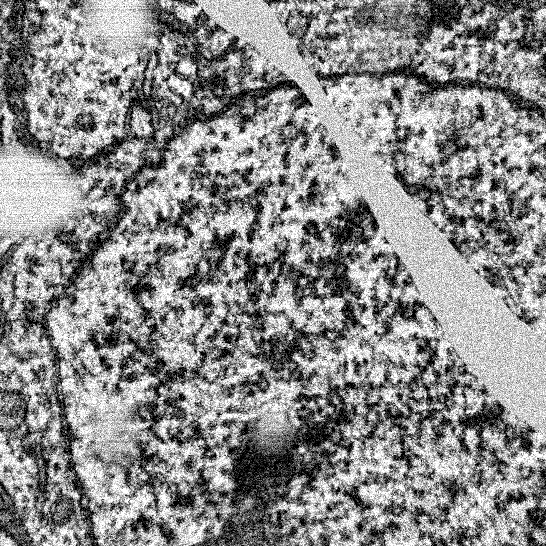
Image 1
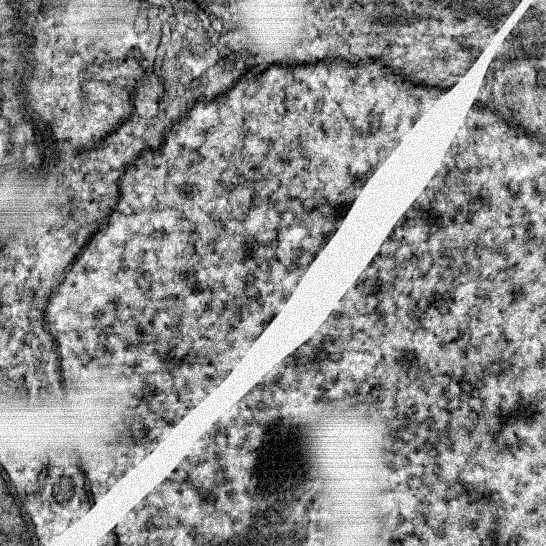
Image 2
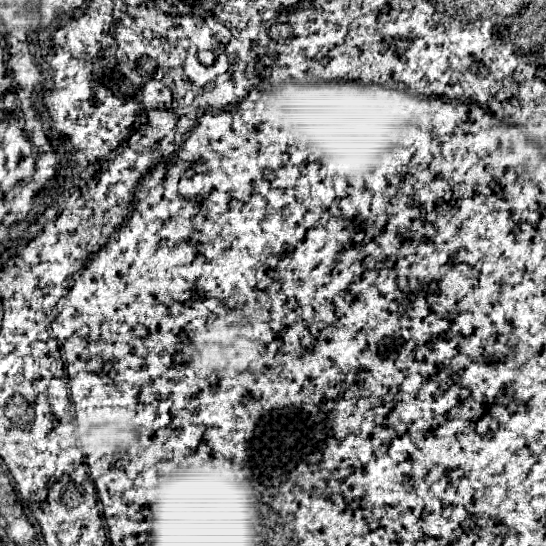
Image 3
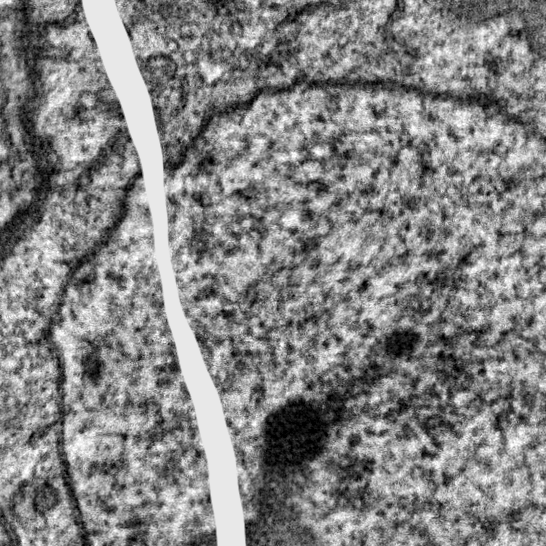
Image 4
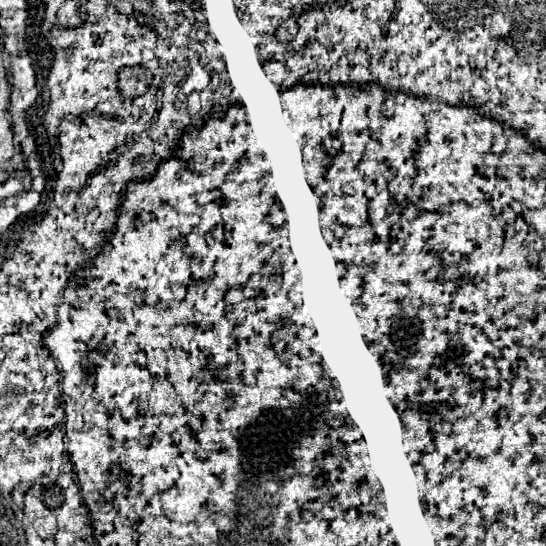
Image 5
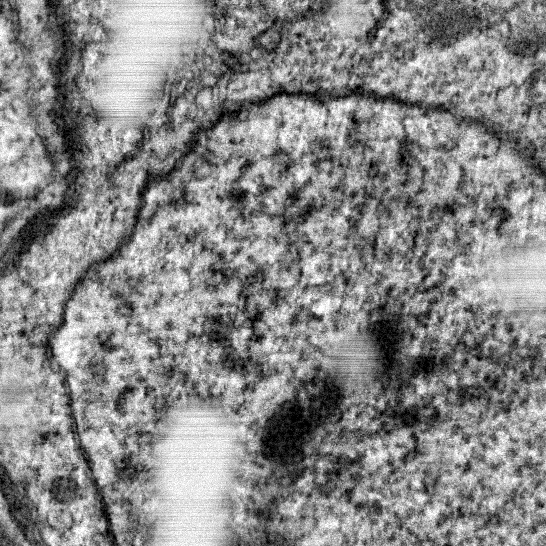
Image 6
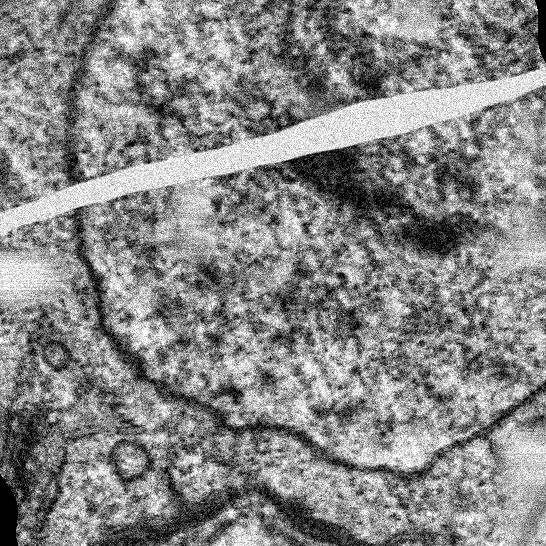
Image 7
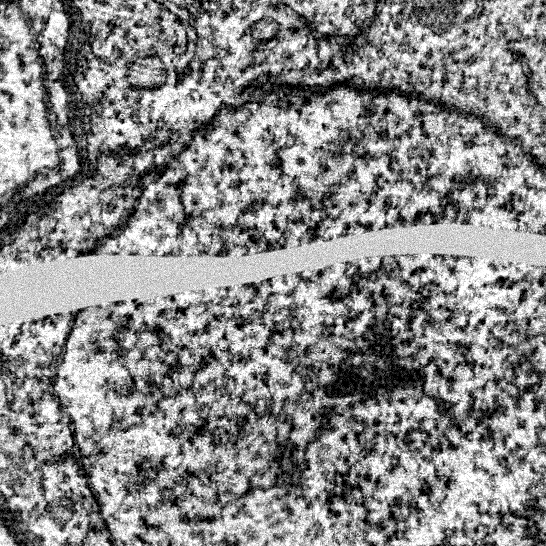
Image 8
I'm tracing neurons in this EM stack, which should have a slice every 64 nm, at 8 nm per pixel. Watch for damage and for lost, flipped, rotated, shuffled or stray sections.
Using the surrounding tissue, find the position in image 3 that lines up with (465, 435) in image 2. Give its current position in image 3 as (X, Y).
(449, 421)

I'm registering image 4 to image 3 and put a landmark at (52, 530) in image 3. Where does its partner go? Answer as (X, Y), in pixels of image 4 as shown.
(27, 537)

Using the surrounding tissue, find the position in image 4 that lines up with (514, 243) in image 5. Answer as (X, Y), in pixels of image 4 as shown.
(510, 247)

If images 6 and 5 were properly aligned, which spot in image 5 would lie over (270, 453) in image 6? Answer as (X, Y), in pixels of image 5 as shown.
(254, 459)

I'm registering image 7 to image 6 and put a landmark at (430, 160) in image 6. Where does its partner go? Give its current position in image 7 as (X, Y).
(117, 140)

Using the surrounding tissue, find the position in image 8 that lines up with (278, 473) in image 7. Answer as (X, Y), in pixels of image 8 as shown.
(86, 195)

